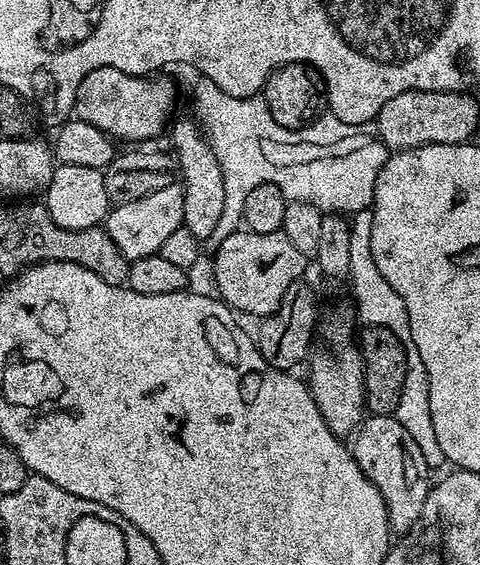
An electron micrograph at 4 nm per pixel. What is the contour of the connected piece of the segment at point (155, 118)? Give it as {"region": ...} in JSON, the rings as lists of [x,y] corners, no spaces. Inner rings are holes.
{"region":[[[117,67],[94,69],[76,90],[75,118],[90,121],[90,125],[102,129],[113,140],[125,139],[128,142],[125,144],[128,145],[147,144],[144,143],[147,139],[152,139],[163,131],[165,134],[173,118],[172,110],[176,107],[175,85],[168,79],[156,78],[160,77],[127,75]]]}

